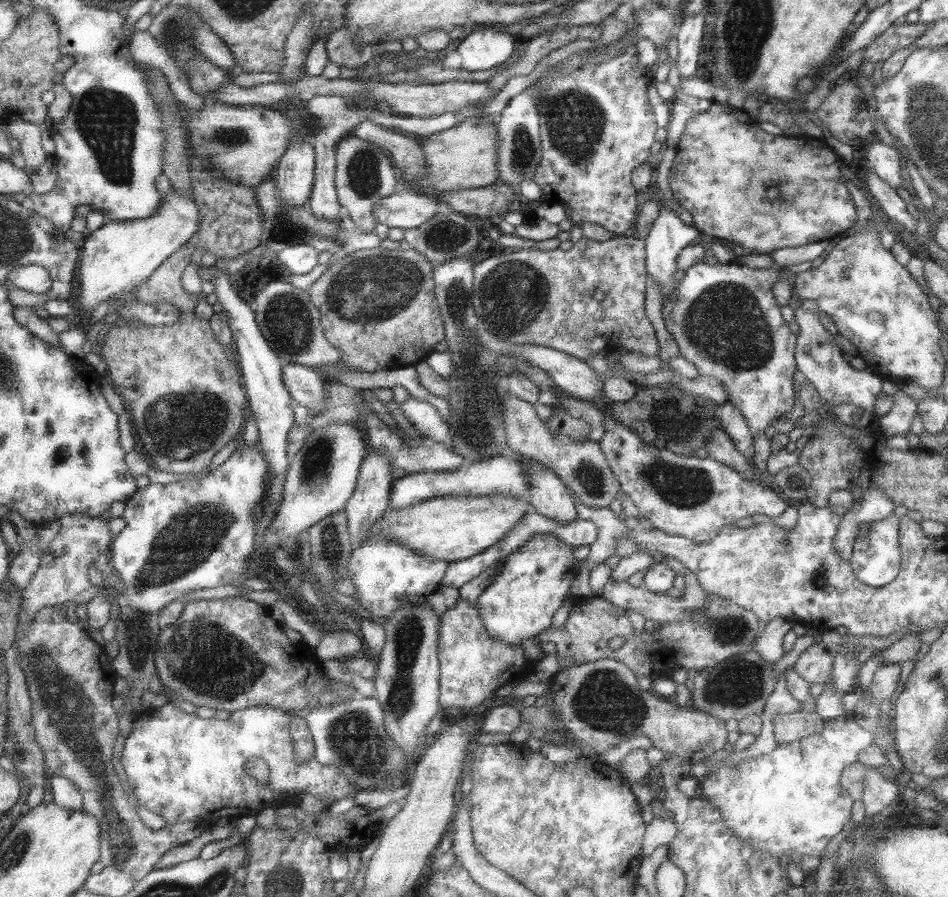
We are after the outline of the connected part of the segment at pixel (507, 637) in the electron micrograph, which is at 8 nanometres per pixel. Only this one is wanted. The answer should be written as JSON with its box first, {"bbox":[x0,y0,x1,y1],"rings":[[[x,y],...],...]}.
{"bbox":[476,531,584,644],"rings":[[[551,531],[532,534],[521,546],[504,557],[494,579],[484,588],[476,599],[477,612],[481,624],[495,640],[503,644],[521,644],[526,638],[536,638],[550,626],[555,611],[562,600],[568,596],[573,579],[580,574],[584,562],[573,556],[572,548],[561,542]]]}

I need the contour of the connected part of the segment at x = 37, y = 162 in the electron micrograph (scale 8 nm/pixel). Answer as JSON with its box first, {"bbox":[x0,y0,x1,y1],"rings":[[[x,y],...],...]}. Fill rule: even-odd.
{"bbox":[6,119,48,176],"rings":[[[21,119],[10,121],[7,124],[6,131],[19,141],[19,151],[24,158],[25,172],[31,176],[48,159],[43,142],[41,142],[42,128],[43,126]]]}

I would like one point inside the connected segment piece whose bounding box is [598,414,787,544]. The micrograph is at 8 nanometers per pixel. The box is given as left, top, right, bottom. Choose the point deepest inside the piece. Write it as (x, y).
(691, 497)

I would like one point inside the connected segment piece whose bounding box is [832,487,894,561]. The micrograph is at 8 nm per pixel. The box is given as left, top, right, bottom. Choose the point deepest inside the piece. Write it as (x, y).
(873, 505)

